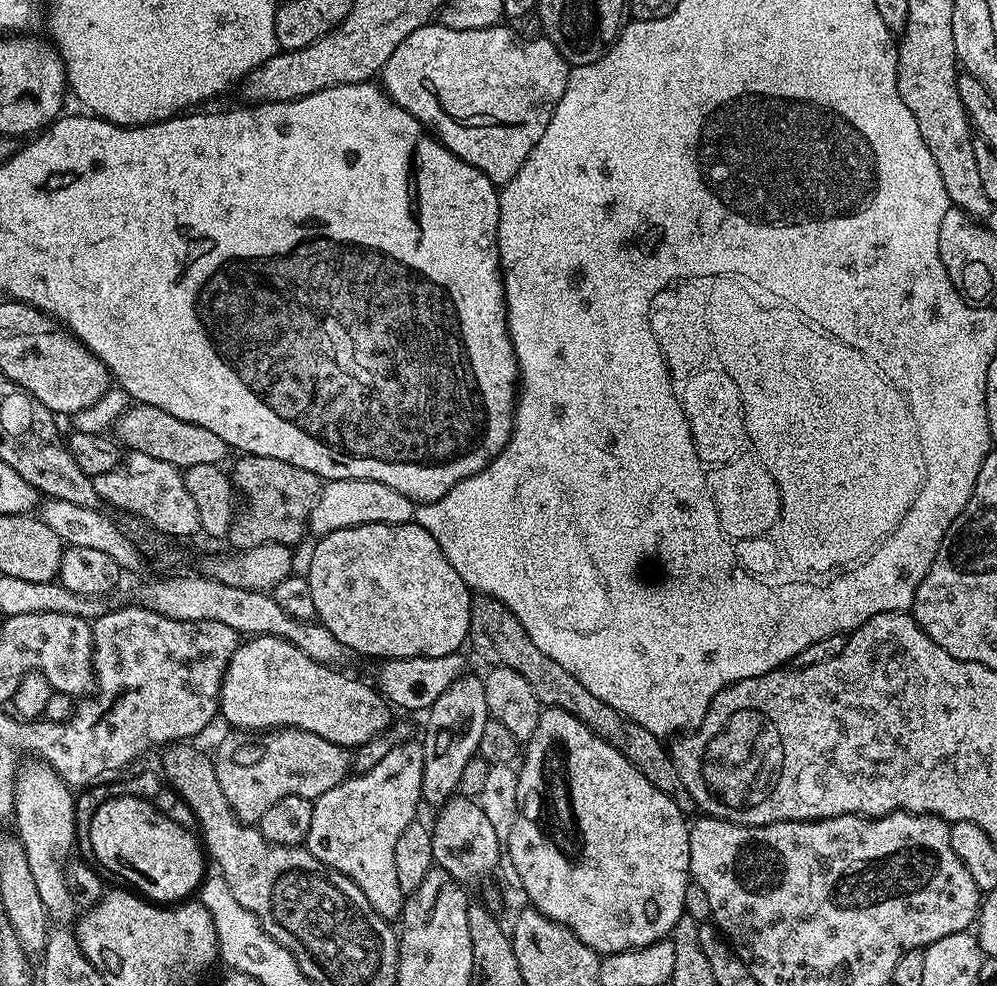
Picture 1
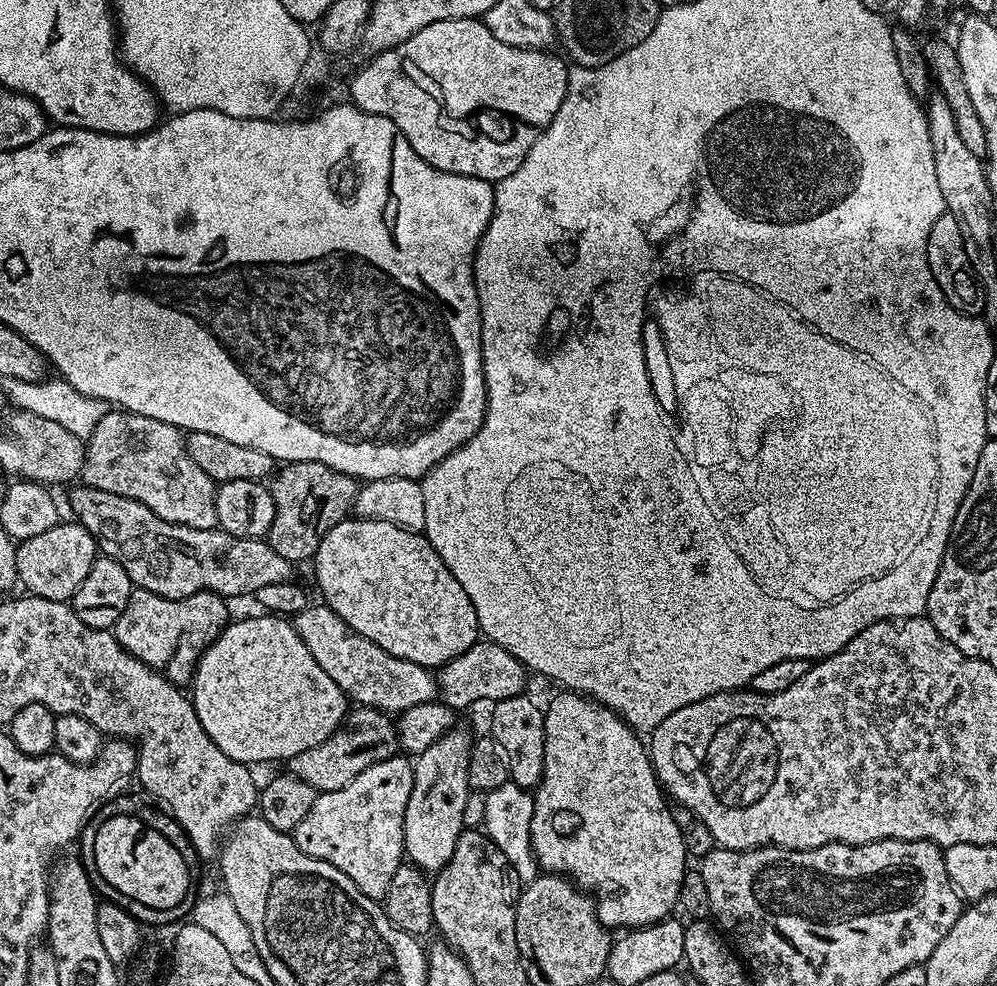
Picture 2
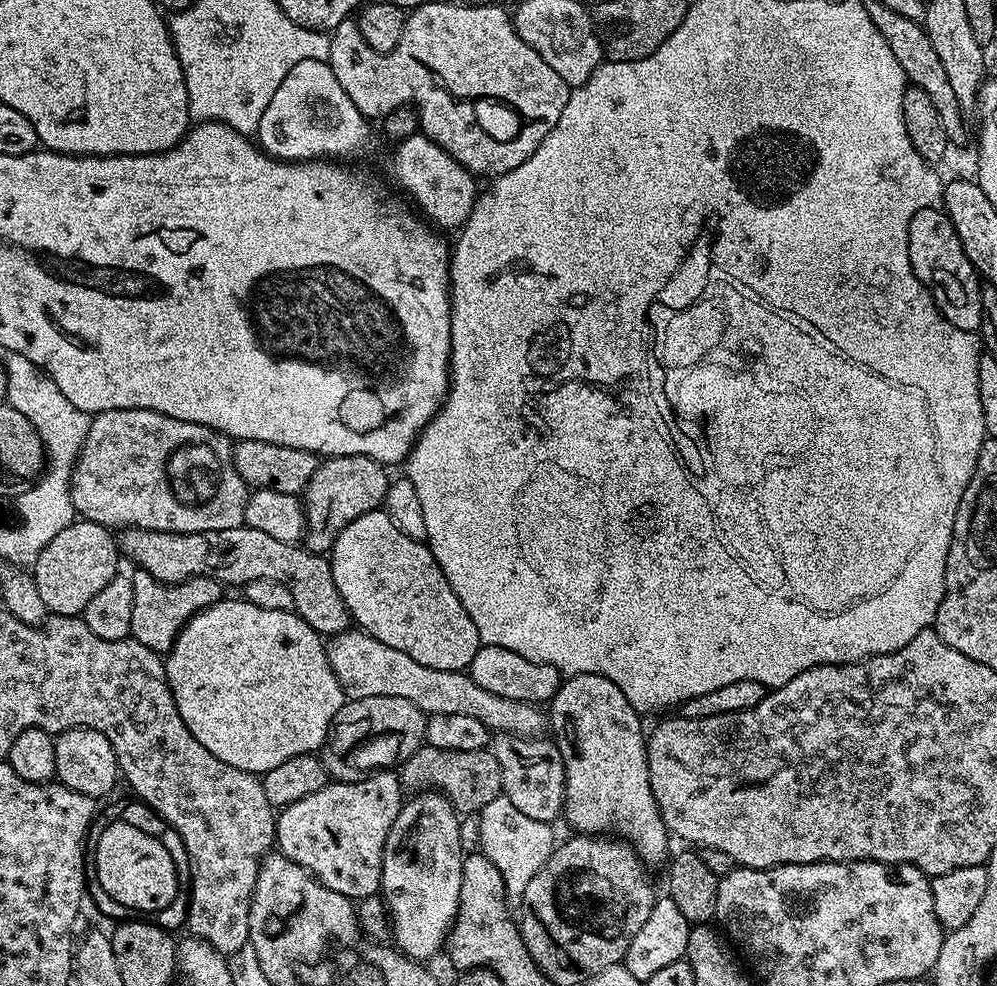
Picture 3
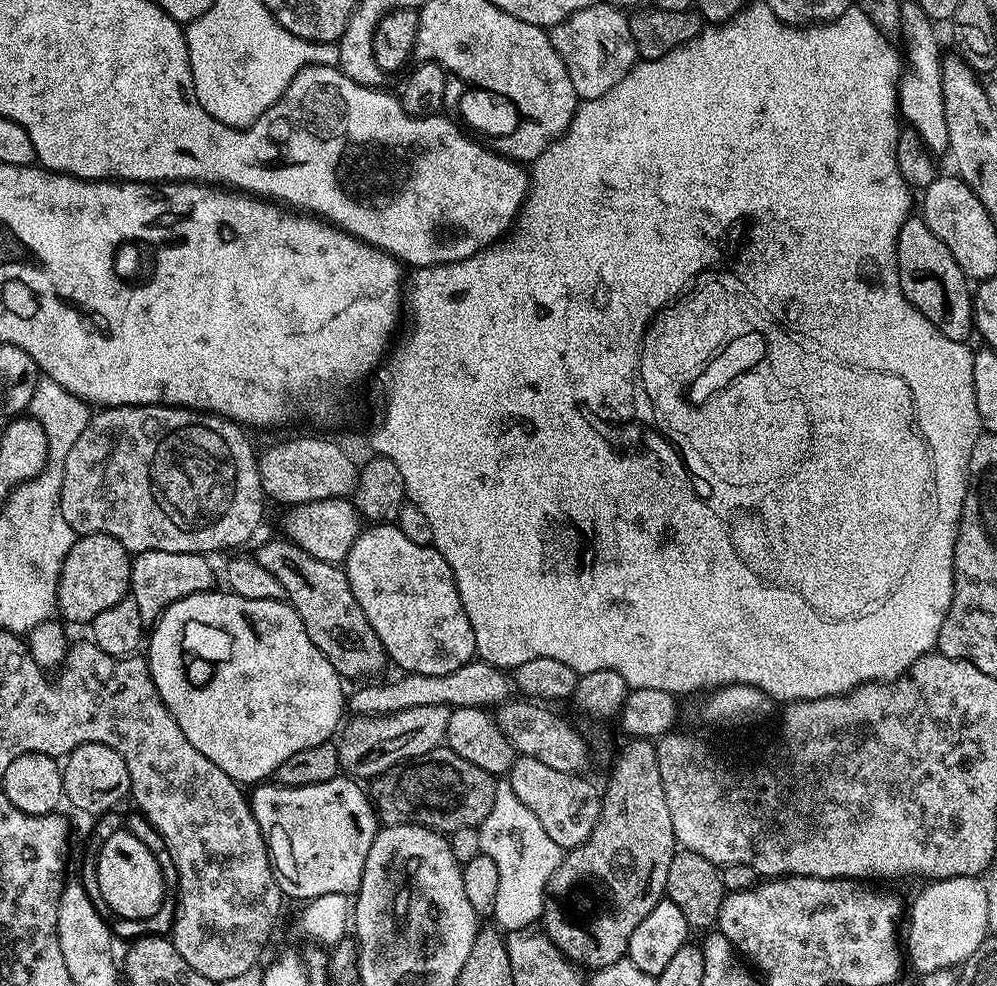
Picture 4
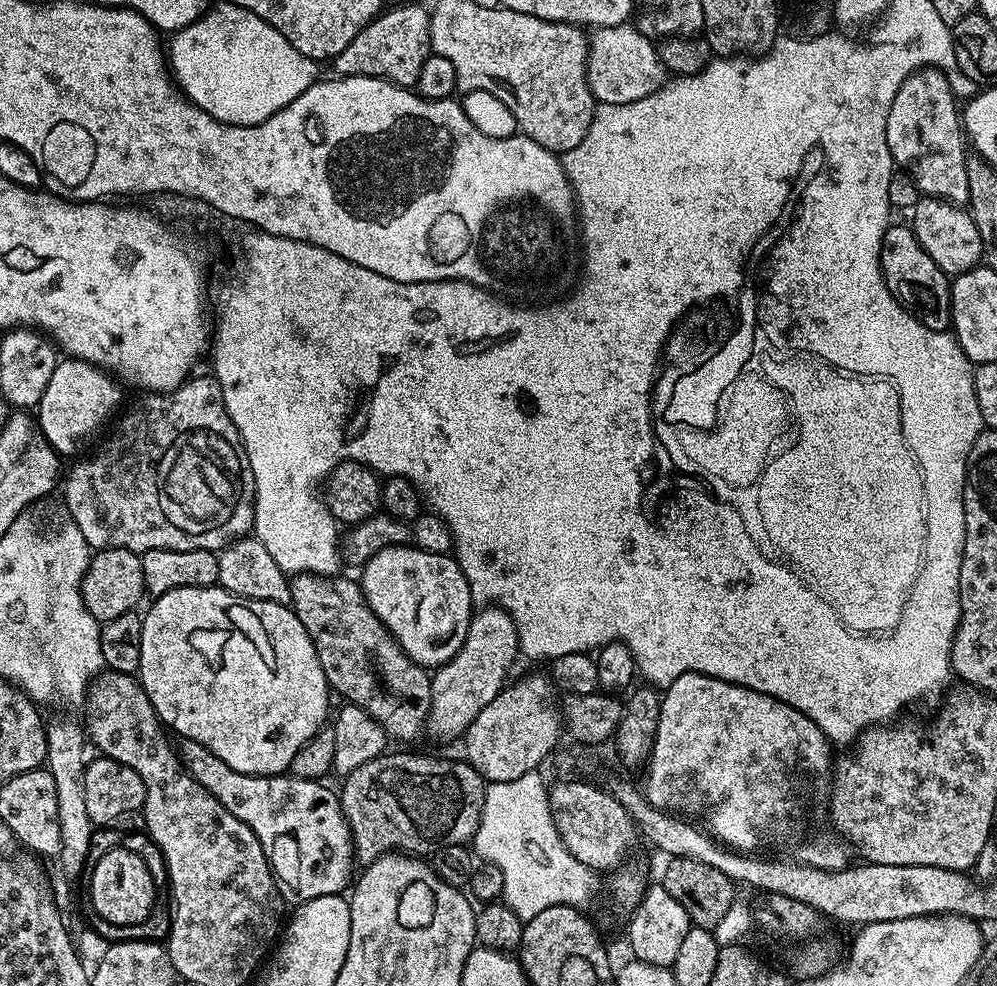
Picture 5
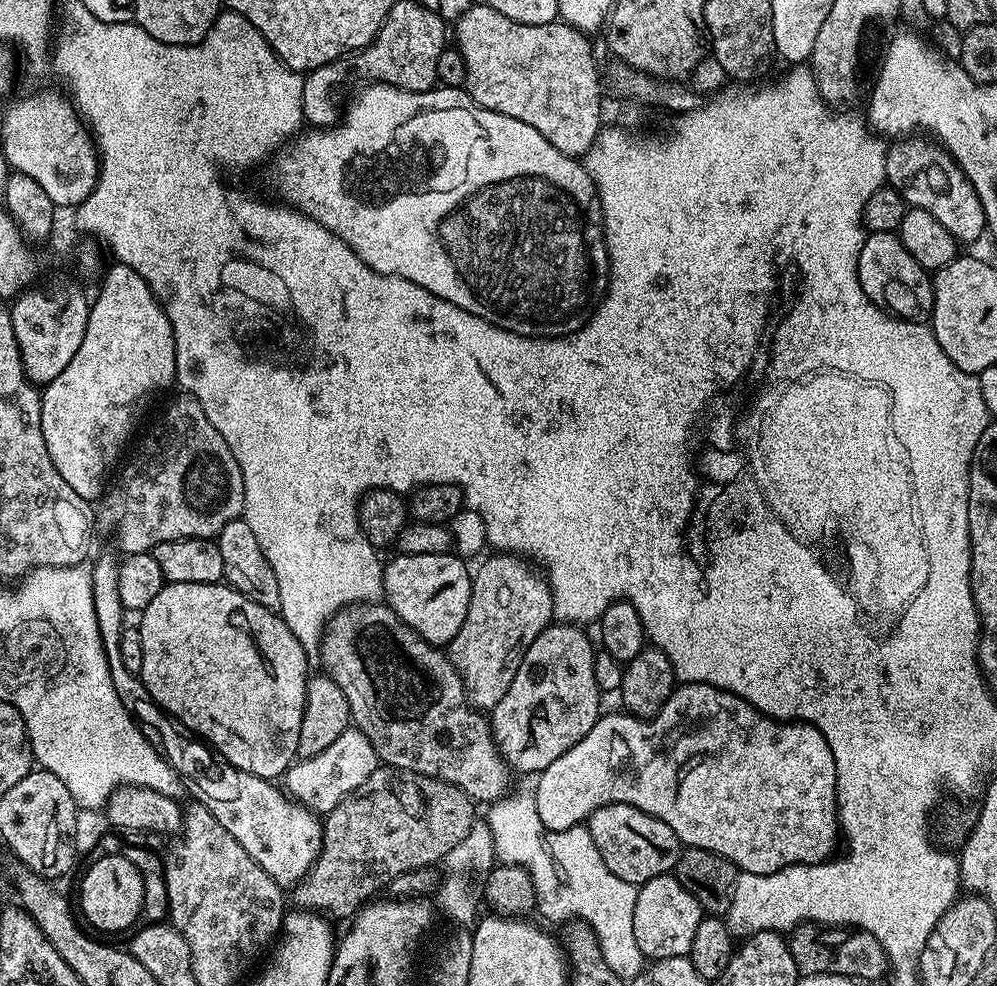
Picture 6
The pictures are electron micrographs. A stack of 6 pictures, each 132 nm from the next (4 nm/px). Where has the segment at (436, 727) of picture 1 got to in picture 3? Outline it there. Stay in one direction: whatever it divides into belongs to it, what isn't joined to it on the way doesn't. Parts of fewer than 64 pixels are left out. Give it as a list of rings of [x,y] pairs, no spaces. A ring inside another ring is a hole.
[[[429,790],[405,799],[386,838],[379,895],[390,917],[390,936],[392,940],[396,939],[395,947],[417,962],[428,962],[439,948],[441,951],[445,947],[452,923],[456,920],[462,890],[462,866],[466,855],[459,844],[460,819],[456,809],[445,796],[435,790]]]

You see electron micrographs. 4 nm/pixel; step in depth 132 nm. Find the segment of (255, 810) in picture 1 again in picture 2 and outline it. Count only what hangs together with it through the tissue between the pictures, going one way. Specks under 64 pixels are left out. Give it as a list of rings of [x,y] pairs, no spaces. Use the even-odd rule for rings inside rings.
[[[360,706],[351,713],[350,724],[351,720],[352,728],[342,726],[333,736],[326,738],[326,742],[310,750],[302,750],[302,754],[287,761],[287,771],[302,778],[302,782],[310,782],[310,786],[314,786],[317,793],[333,792],[342,790],[342,786],[358,778],[362,770],[397,755],[399,737],[396,735],[393,717],[389,713],[379,712],[377,708]]]

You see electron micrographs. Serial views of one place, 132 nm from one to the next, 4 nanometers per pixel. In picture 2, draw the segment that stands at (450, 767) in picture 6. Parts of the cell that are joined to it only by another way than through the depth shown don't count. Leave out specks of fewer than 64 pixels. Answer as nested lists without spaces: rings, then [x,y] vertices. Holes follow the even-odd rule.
[[[87,486],[76,487],[68,496],[76,515],[73,516],[75,523],[90,530],[97,549],[114,558],[135,587],[150,590],[150,594],[171,600],[199,592],[217,592],[225,598],[251,597],[262,590],[262,586],[293,579],[293,561],[282,558],[278,550],[268,545],[267,539],[234,538],[234,534],[226,534],[218,526],[191,528],[166,522],[158,518],[150,506],[142,506],[142,502],[134,502],[134,498],[106,494],[106,490]]]

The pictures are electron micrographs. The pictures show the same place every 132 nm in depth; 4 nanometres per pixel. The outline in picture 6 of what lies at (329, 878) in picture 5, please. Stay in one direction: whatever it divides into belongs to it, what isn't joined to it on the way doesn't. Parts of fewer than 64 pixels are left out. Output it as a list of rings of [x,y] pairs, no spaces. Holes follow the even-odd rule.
[[[100,556],[96,564],[91,565],[91,570],[94,618],[98,620],[98,634],[102,636],[110,678],[118,699],[132,715],[138,730],[142,730],[146,739],[158,741],[160,755],[176,771],[187,791],[189,788],[196,792],[195,799],[204,804],[214,818],[218,818],[218,823],[237,840],[238,846],[242,846],[242,850],[246,850],[246,854],[250,854],[250,858],[254,858],[254,862],[258,862],[258,866],[262,866],[262,870],[266,870],[274,882],[278,882],[285,890],[299,884],[320,857],[320,847],[324,841],[321,817],[289,798],[273,781],[235,768],[215,748],[182,730],[181,725],[154,703],[139,675],[126,670],[122,662],[120,639],[126,627],[126,610],[122,606],[122,598],[118,598],[120,564],[112,556]]]

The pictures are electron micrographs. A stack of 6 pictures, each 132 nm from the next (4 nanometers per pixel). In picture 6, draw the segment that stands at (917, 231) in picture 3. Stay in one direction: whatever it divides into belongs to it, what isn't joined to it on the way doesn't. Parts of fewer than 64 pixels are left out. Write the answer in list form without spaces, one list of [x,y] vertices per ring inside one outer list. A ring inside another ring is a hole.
[[[874,232],[864,237],[864,245],[858,254],[858,282],[877,306],[900,317],[901,320],[924,322],[931,317],[934,306],[934,290],[929,269],[914,262],[914,256],[902,246],[894,232]]]

